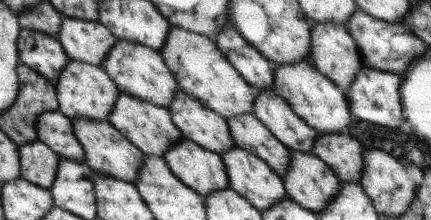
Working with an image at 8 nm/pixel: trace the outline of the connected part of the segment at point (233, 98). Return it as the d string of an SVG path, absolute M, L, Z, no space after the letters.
M172 25L159 55L164 60L164 65L168 71L172 73L179 89L192 97L196 97L196 100L204 108L212 110L224 120L252 112L252 104L254 104L259 91L247 85L240 78L240 75L216 48L212 39L184 31L177 25Z

